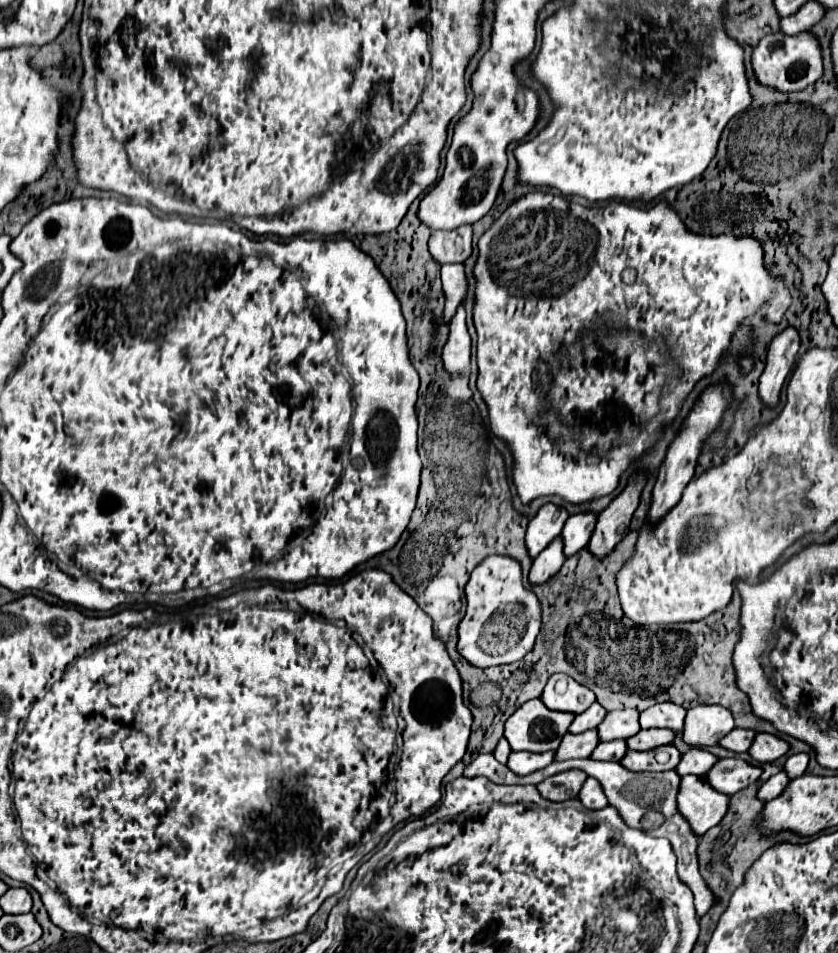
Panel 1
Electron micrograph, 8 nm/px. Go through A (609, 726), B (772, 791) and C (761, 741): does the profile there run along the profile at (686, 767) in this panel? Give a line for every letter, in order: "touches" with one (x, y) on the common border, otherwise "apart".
A: apart
B: apart
C: apart

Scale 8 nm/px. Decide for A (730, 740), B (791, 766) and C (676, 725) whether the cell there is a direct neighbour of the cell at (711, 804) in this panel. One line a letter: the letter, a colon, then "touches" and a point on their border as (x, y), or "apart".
A: apart
B: apart
C: apart

